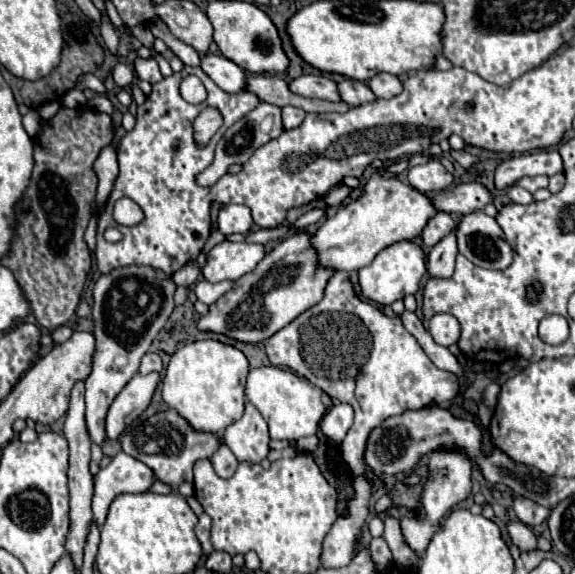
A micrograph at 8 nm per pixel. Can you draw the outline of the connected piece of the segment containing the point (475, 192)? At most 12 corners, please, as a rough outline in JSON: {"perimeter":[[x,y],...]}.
{"perimeter":[[479,182],[431,196],[437,210],[469,214],[493,202]]}

